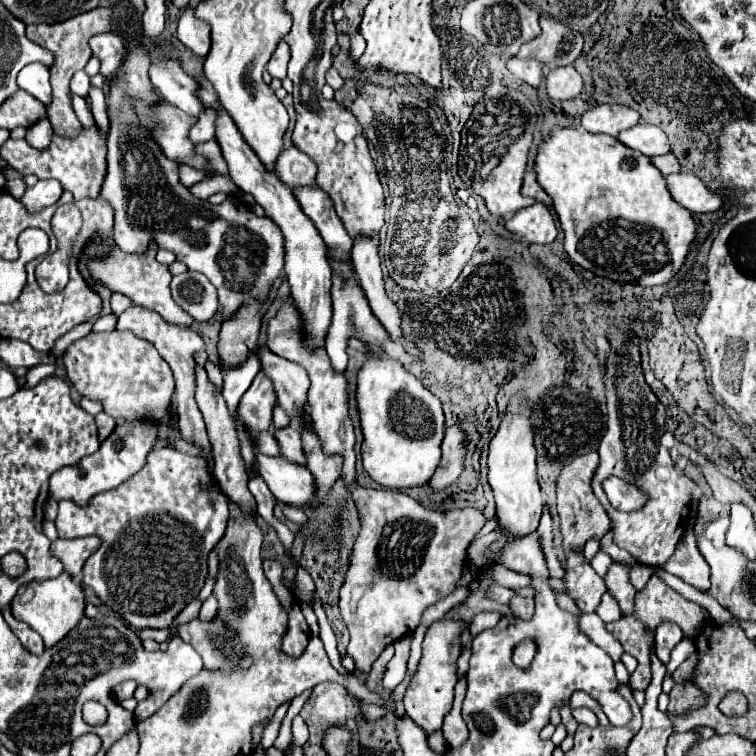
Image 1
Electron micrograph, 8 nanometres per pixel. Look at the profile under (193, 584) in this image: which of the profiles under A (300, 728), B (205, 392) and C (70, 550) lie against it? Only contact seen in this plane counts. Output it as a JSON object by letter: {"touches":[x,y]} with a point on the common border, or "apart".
{"A":"apart","B":{"touches":[221,491]},"C":{"touches":[90,555]}}

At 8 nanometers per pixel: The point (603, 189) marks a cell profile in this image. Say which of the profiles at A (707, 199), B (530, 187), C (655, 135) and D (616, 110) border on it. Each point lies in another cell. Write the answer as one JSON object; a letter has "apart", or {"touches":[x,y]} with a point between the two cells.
{"A":{"touches":[675,199]},"B":{"touches":[541,186]},"C":{"touches":[633,149]},"D":{"touches":[597,132]}}

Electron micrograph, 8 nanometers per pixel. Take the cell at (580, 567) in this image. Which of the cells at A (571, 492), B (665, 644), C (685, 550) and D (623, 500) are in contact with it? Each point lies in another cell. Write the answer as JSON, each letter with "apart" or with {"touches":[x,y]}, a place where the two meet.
{"A":{"touches":[575,549]},"B":"apart","C":"apart","D":"apart"}

